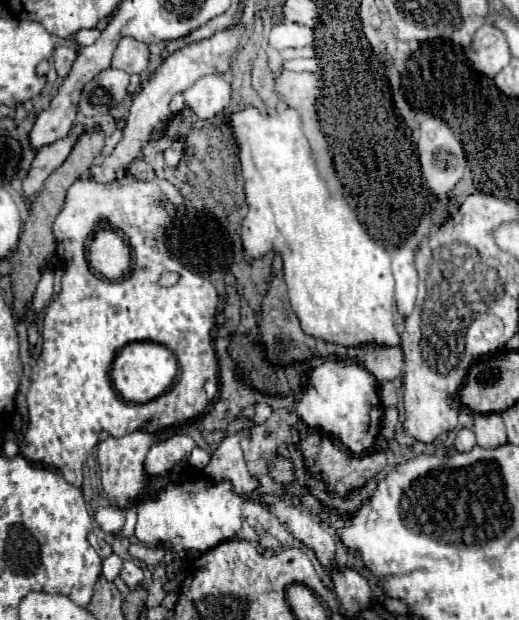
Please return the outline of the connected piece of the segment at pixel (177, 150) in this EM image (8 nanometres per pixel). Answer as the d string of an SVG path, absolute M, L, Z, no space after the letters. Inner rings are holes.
M177 138L177 140L173 140L173 144L165 150L165 162L167 162L171 168L179 166L179 162L181 162L181 148L187 148L187 144L185 144L183 138Z

